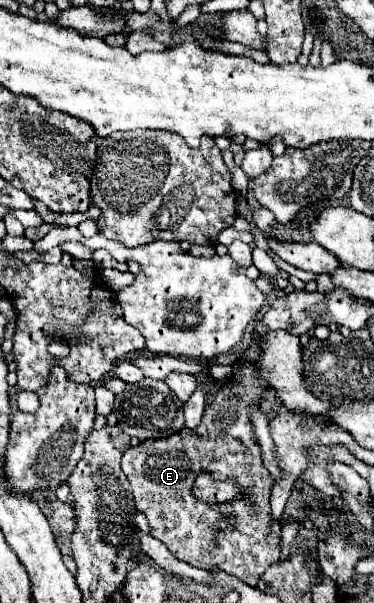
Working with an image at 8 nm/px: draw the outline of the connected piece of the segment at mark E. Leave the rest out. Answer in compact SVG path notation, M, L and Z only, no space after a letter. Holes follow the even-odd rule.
M234 365L234 369L234 381L222 385L214 403L206 407L196 431L184 429L168 439L148 439L126 449L122 455L122 471L132 485L136 509L148 517L154 539L162 541L180 561L192 567L222 567L250 587L256 587L260 575L280 561L282 525L270 513L270 487L274 479L262 463L262 451L250 423L252 403L260 403L260 395L266 387L260 379L252 379L244 367ZM200 471L210 471L214 479L236 477L248 495L224 505L204 503L196 499L190 489Z

